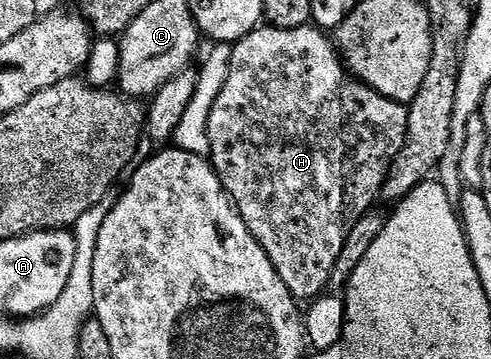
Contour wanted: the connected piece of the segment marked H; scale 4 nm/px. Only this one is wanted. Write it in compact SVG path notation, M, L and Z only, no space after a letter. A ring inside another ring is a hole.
M261 25L256 28L255 31L250 32L246 37L242 37L237 43L231 44L232 56L230 57L230 65L228 66L228 72L226 73L226 81L222 85L222 93L218 93L218 97L214 101L214 109L210 109L210 117L208 118L208 136L210 137L210 149L208 155L210 156L210 162L212 167L216 171L216 176L220 178L221 185L224 186L224 192L228 195L229 199L236 204L237 211L240 212L240 216L244 218L244 224L250 229L252 236L258 241L258 245L262 245L262 249L266 249L266 253L270 257L272 264L276 266L276 272L278 277L282 277L282 285L286 285L286 289L290 289L290 293L295 297L297 301L311 301L323 294L325 294L326 288L332 280L332 270L334 265L338 261L338 253L342 253L342 245L346 245L346 237L350 233L350 229L354 229L354 225L364 215L369 214L373 210L372 202L377 202L380 199L380 191L384 187L384 182L388 176L388 170L391 169L392 163L398 157L398 153L402 149L404 144L404 138L406 137L406 119L403 114L396 115L392 119L392 123L388 119L379 119L376 114L379 111L392 111L397 110L397 103L392 99L382 97L382 93L378 93L374 89L367 87L361 79L357 79L351 71L348 70L347 66L342 62L342 56L334 46L333 40L329 38L327 34L321 28L315 25L309 25L307 27L299 27L298 29L278 29L271 25ZM372 114L369 119L356 119L359 115ZM321 119L324 122L324 127L316 127L316 122Z

